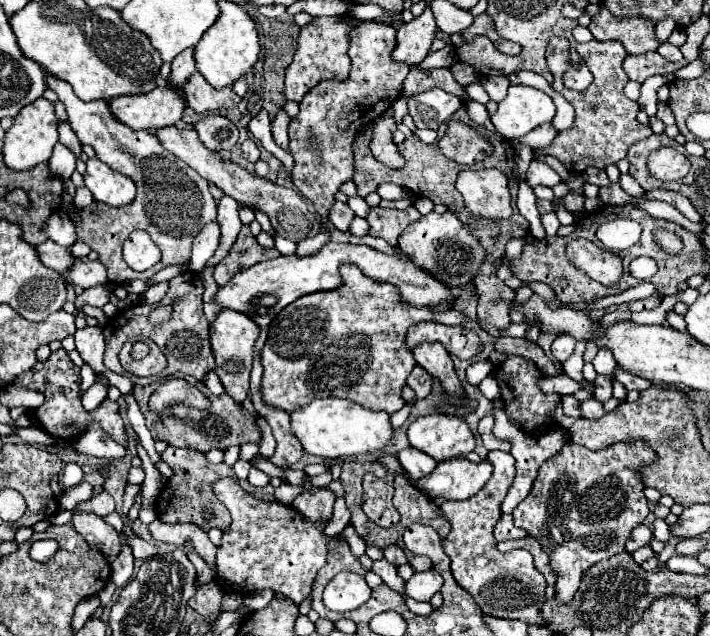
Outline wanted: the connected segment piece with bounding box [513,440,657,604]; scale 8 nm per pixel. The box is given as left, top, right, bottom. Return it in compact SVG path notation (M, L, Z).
M631 440L619 442L603 450L587 450L575 442L567 442L555 456L551 456L541 468L539 476L533 484L531 494L513 510L515 526L523 528L529 536L533 536L543 550L551 558L551 568L557 576L555 600L557 604L569 604L579 590L583 572L593 564L607 560L625 550L625 542L629 540L635 526L643 524L647 518L649 502L645 498L645 484L641 470L655 462L655 450L647 444L647 440Z

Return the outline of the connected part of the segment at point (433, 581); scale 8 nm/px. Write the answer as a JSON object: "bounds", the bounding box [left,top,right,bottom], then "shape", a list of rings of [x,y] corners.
{"bounds":[407,570,443,602],"shape":[[[427,570],[415,574],[407,580],[407,594],[419,602],[429,602],[433,594],[437,594],[443,586],[443,578],[437,570]]]}

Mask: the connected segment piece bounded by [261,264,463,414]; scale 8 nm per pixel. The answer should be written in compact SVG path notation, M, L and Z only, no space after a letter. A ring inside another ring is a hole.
M341 264L339 274L343 280L339 288L301 296L295 300L295 304L291 304L291 308L283 308L283 312L279 312L279 316L275 316L275 320L269 324L269 338L261 352L261 396L267 406L291 414L313 398L335 396L371 410L385 410L393 414L405 404L401 398L401 388L407 384L405 380L415 366L413 352L405 346L405 334L409 326L421 320L435 320L449 326L459 326L463 322L463 316L455 310L431 314L427 307L403 304L399 290L393 284L369 278L357 264Z

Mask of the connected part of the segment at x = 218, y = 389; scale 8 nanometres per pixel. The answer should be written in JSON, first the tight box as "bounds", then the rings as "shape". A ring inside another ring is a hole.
{"bounds":[203,372,223,394],"shape":[[[207,372],[205,374],[205,378],[203,378],[203,384],[205,384],[205,388],[207,390],[211,390],[213,394],[223,394],[223,386],[219,384],[219,380],[217,380],[217,376],[215,376],[215,372]]]}

